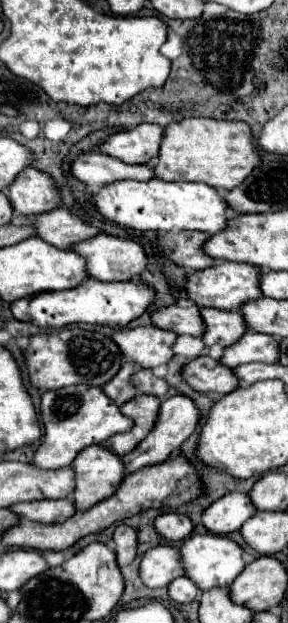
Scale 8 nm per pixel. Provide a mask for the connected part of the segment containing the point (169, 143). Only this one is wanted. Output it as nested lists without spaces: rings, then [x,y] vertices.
[[[184,118],[164,128],[154,176],[170,182],[204,182],[216,190],[232,190],[244,182],[254,166],[260,164],[250,126],[246,122],[226,122],[212,118]]]

